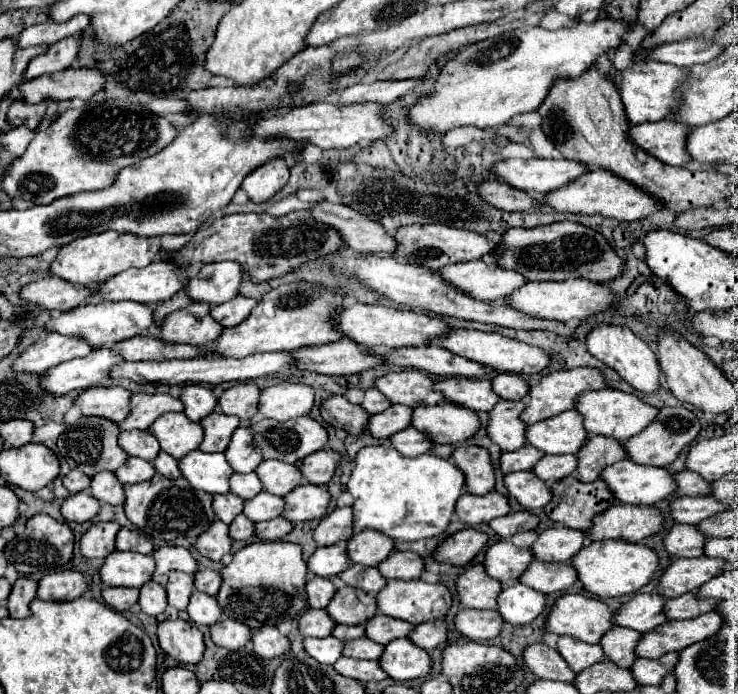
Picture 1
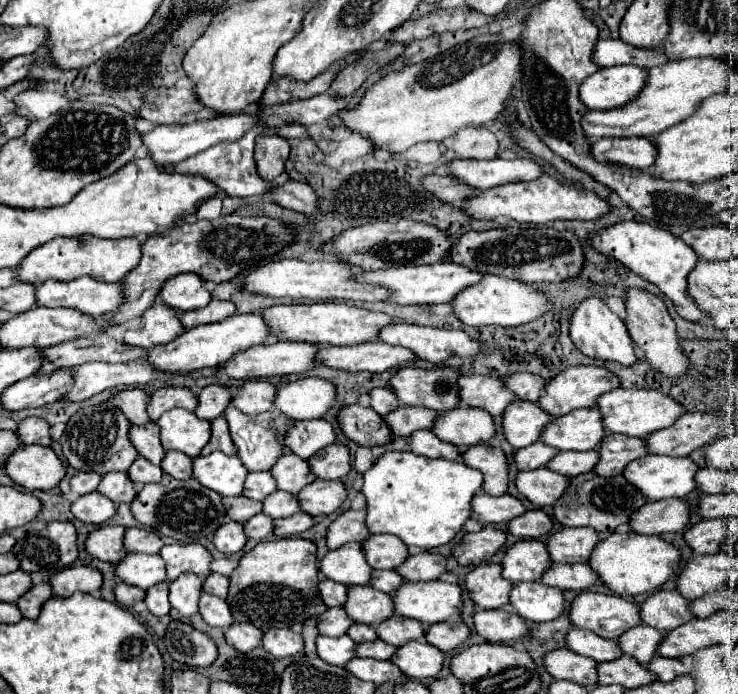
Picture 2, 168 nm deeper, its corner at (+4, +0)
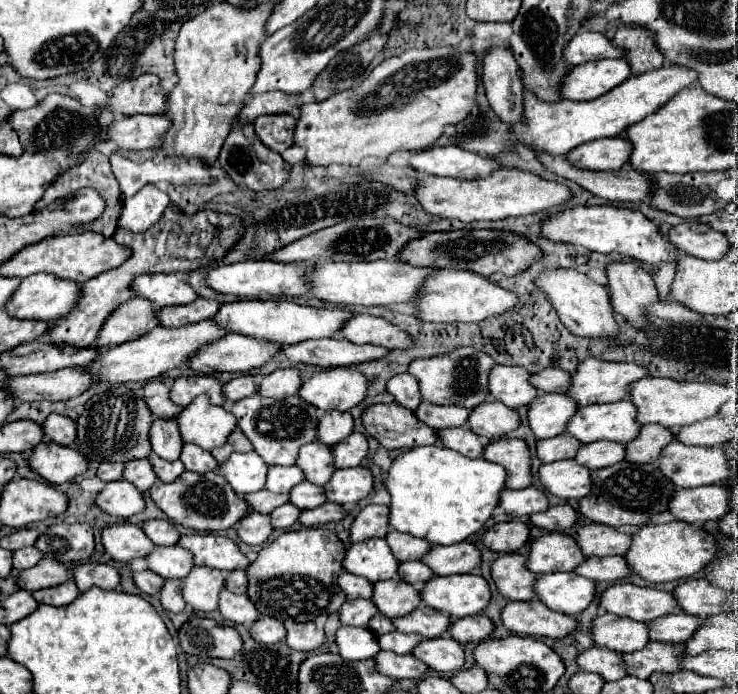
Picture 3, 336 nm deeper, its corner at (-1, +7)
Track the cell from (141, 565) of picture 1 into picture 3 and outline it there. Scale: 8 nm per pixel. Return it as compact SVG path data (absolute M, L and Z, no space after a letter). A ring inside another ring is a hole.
M155 546L155 550L147 556L149 570L157 572L163 578L185 578L193 564L193 554L183 546Z

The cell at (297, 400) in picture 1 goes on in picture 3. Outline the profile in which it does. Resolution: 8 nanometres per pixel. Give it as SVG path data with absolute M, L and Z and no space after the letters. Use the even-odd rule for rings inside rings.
M329 368L323 370L315 376L311 376L307 382L303 382L303 386L297 392L305 402L309 404L317 404L317 408L321 408L321 412L327 410L351 410L353 406L361 404L367 396L367 378L353 370L353 368Z

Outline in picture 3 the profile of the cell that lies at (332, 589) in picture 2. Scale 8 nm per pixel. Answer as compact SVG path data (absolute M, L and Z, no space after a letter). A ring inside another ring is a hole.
M343 572L339 576L339 584L349 598L371 598L373 596L373 584L363 576Z

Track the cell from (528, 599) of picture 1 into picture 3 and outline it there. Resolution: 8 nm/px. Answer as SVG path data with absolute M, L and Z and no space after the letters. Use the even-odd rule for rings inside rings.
M553 572L537 578L535 594L555 612L577 616L593 602L595 582L575 572Z

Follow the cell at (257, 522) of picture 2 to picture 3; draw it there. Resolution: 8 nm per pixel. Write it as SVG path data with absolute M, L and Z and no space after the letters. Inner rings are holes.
M283 504L281 508L277 508L271 514L271 520L273 520L273 526L277 530L285 530L285 528L291 528L297 524L299 514L301 514L301 510L295 504Z

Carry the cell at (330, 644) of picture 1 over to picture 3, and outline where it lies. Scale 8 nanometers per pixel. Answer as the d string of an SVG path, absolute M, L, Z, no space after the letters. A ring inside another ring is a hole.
M343 626L337 632L339 644L339 654L345 660L365 660L373 658L381 648L377 642L377 636L369 628L353 628L353 626Z

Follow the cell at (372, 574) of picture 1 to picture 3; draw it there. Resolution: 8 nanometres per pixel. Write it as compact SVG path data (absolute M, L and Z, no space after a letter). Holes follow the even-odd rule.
M403 562L399 566L399 576L405 578L415 588L423 590L425 584L433 578L433 570L427 564L423 564L423 562Z

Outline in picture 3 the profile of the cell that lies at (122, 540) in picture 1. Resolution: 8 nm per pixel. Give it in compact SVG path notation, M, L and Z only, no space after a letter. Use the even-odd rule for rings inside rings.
M147 520L143 526L145 534L159 546L171 546L177 544L181 534L177 526L171 520Z

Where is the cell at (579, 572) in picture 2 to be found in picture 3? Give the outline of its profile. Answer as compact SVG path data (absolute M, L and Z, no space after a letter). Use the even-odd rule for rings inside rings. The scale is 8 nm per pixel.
M607 556L607 558L587 558L577 574L595 580L595 582L615 582L631 574L631 568L623 556Z

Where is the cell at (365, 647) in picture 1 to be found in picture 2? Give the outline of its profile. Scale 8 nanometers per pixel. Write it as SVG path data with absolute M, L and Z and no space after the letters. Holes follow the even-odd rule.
M376 639L372 643L360 643L356 647L356 657L372 657L372 659L390 659L396 653L396 647Z

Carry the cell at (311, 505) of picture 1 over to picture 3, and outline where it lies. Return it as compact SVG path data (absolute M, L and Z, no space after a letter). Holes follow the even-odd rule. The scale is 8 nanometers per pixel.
M367 466L339 468L325 486L325 490L327 490L327 500L337 502L341 506L349 506L371 494L373 474Z

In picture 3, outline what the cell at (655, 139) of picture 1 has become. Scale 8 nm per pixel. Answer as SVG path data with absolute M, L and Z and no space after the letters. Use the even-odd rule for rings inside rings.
M617 136L585 142L573 148L567 160L581 170L619 170L625 166L625 156L629 156L629 148L625 148L625 140Z

